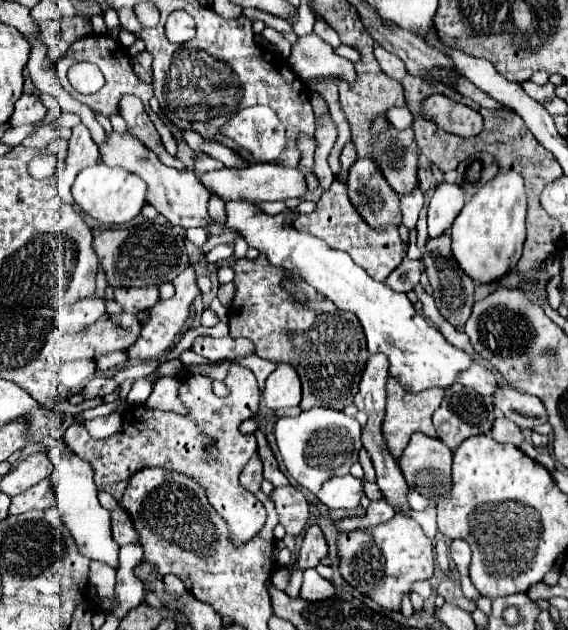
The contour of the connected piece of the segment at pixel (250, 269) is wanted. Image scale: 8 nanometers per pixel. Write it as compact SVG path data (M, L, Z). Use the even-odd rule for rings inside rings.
M257 256L255 260L239 258L233 264L233 272L237 288L229 308L229 330L233 328L233 338L249 338L259 358L287 362L297 370L303 384L301 410L315 406L343 410L349 406L369 358L359 318L353 312L333 306L329 298L313 290L301 276L271 266L265 262L265 256Z

